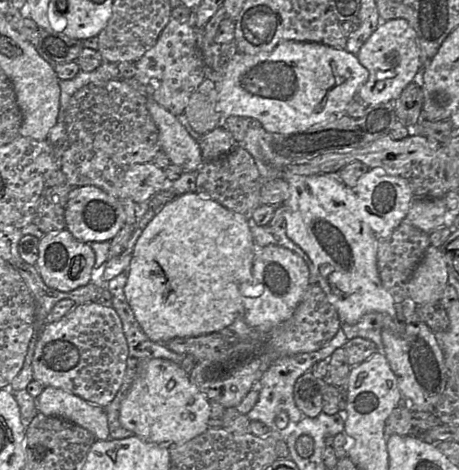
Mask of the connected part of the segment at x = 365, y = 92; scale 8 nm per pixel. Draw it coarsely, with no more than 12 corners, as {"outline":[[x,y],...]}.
{"outline":[[382,21],[356,56],[364,106],[395,101],[422,71],[415,32]]}

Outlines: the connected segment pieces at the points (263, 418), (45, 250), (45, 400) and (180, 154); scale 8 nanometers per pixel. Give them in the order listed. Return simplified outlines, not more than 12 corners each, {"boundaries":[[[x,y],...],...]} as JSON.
{"boundaries":[[[340,328],[321,349],[275,360],[262,375],[247,414],[269,430],[285,411],[298,423],[297,379],[347,342]],[[67,229],[39,239],[35,265],[48,287],[90,283],[95,253]],[[45,387],[37,410],[109,440],[103,407],[55,387]],[[146,96],[161,150],[183,171],[204,163],[198,141]]]}

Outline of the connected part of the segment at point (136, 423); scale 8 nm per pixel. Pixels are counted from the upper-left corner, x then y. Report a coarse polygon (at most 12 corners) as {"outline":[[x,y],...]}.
{"outline":[[151,359],[120,425],[149,443],[208,428],[210,400],[182,367]]}

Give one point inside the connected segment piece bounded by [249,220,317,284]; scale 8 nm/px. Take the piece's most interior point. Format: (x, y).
(262, 235)

